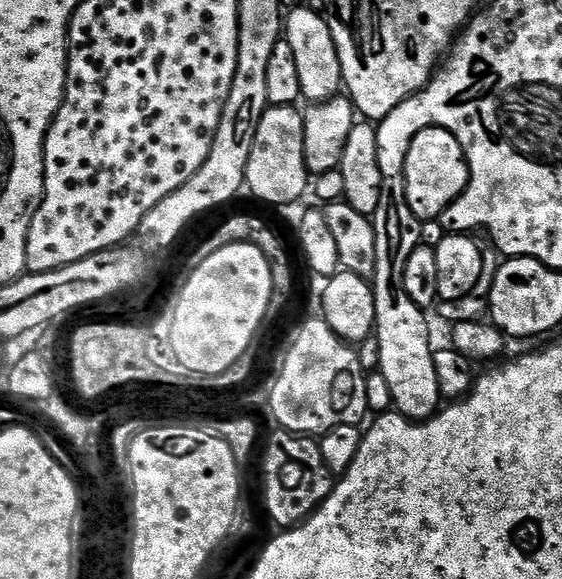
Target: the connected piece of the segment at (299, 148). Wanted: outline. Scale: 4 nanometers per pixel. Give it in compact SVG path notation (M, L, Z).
M270 105L256 127L256 139L248 157L245 188L266 205L290 205L308 193L304 159L304 119L293 105Z

